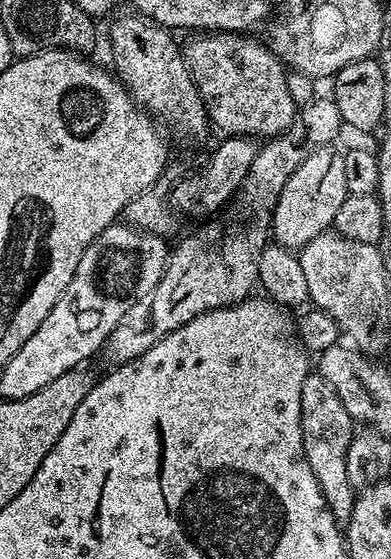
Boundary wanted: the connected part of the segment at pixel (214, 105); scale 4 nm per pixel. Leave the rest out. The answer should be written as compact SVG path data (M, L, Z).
M205 31L193 35L189 42L184 42L183 52L189 68L191 79L199 91L205 104L205 114L214 126L222 129L222 134L231 137L251 137L254 139L270 139L285 133L293 124L293 118L299 112L299 106L287 92L285 75L286 66L269 50L268 44L252 41L252 36L240 33L218 33Z

